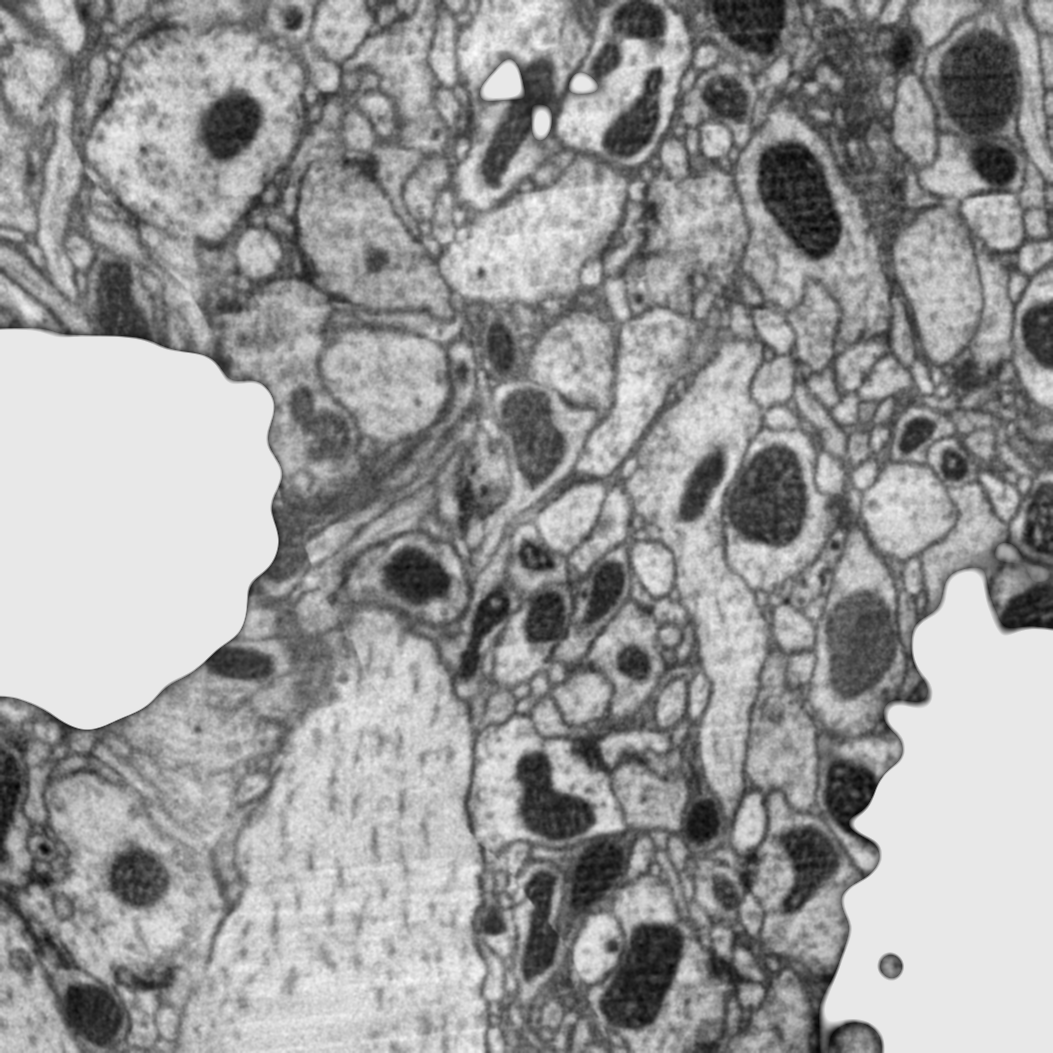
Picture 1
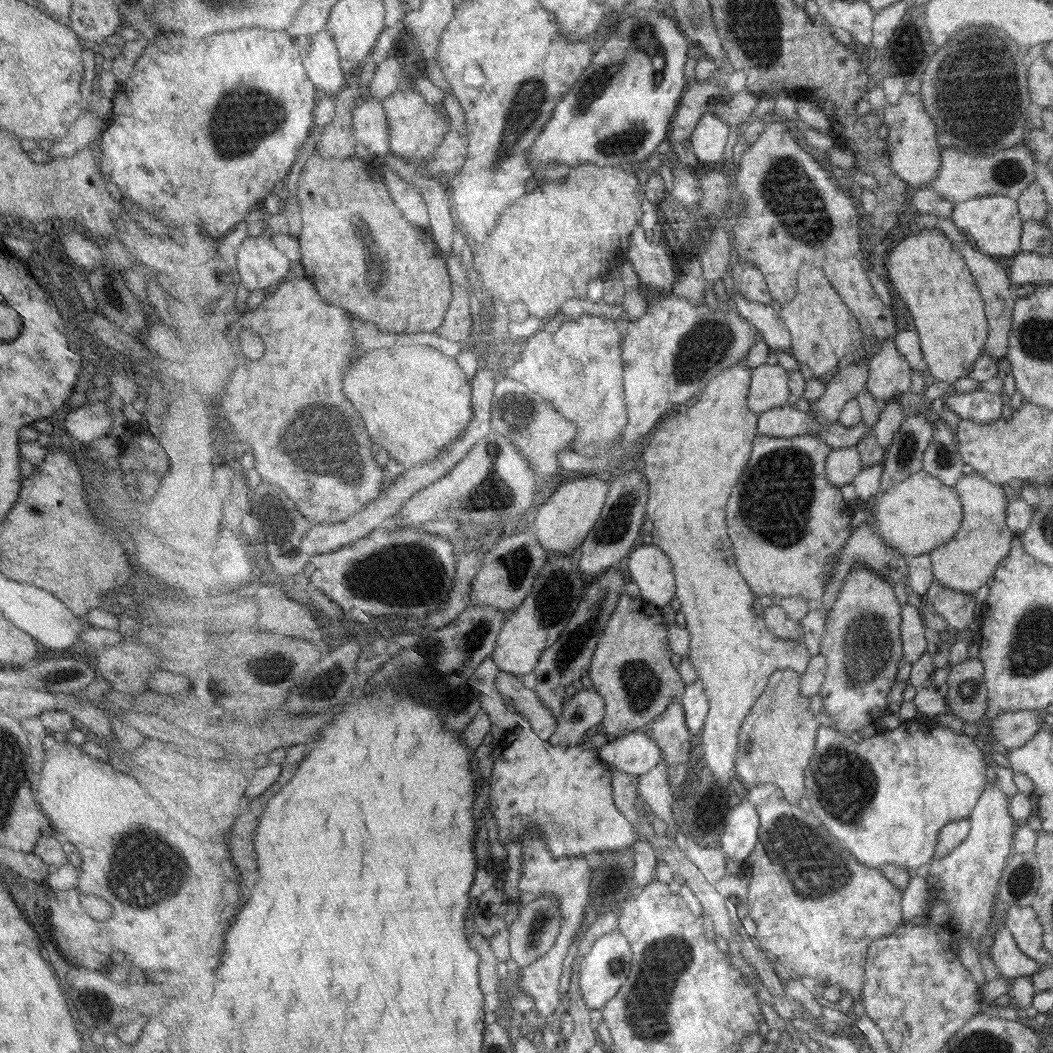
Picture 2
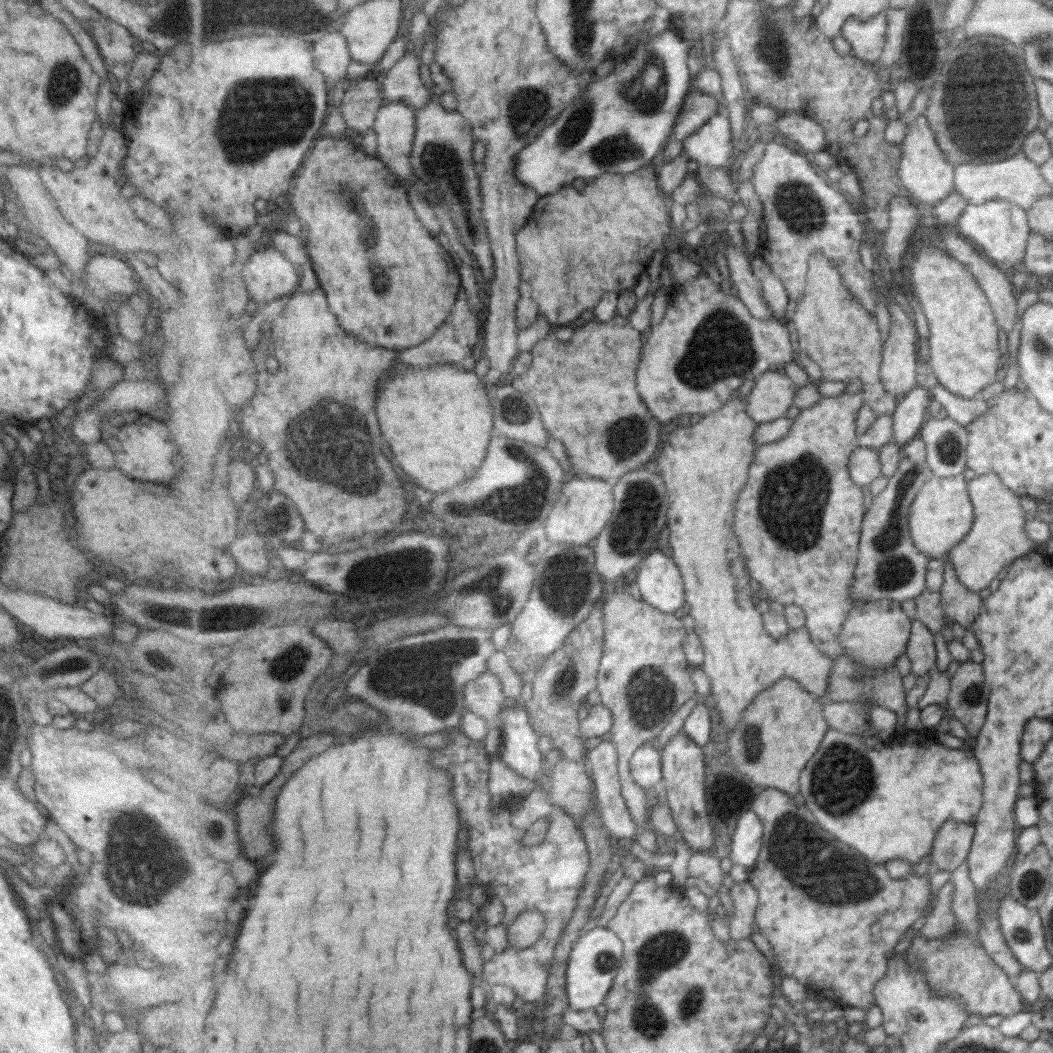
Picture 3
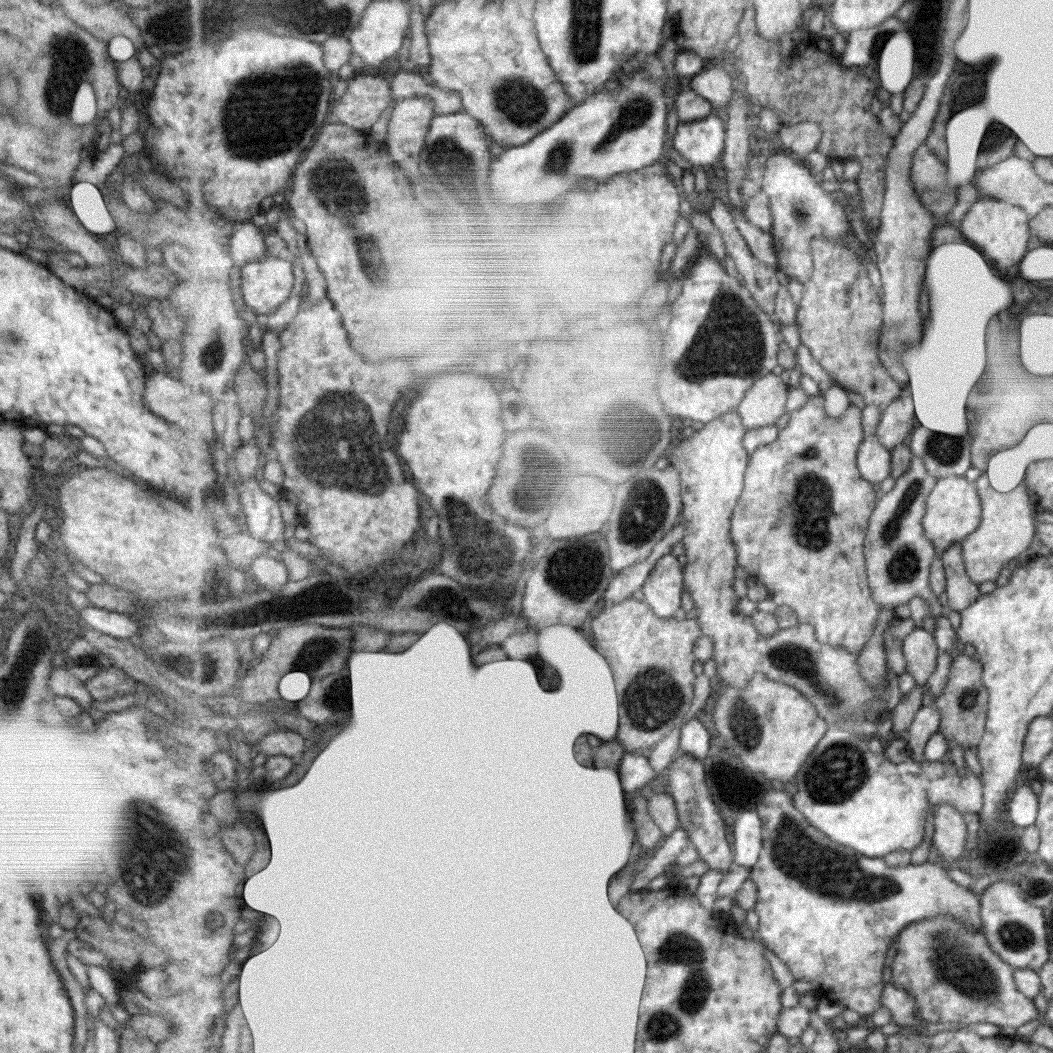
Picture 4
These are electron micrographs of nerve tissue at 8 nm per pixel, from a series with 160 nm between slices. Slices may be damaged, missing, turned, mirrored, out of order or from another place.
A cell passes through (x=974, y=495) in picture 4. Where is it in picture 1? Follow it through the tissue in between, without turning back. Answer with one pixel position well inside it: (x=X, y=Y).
(x=909, y=508)

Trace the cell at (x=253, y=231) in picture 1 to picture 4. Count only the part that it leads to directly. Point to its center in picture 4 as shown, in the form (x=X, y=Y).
(x=267, y=284)

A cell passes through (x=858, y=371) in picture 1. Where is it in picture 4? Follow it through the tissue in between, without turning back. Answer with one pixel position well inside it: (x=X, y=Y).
(x=801, y=529)

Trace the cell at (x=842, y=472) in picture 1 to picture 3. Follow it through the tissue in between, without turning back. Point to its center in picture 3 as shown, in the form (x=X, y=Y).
(x=865, y=467)

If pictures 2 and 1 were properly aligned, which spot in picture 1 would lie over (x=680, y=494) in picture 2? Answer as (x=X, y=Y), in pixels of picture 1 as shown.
(x=682, y=490)

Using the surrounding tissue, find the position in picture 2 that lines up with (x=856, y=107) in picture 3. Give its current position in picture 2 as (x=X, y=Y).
(x=849, y=101)

